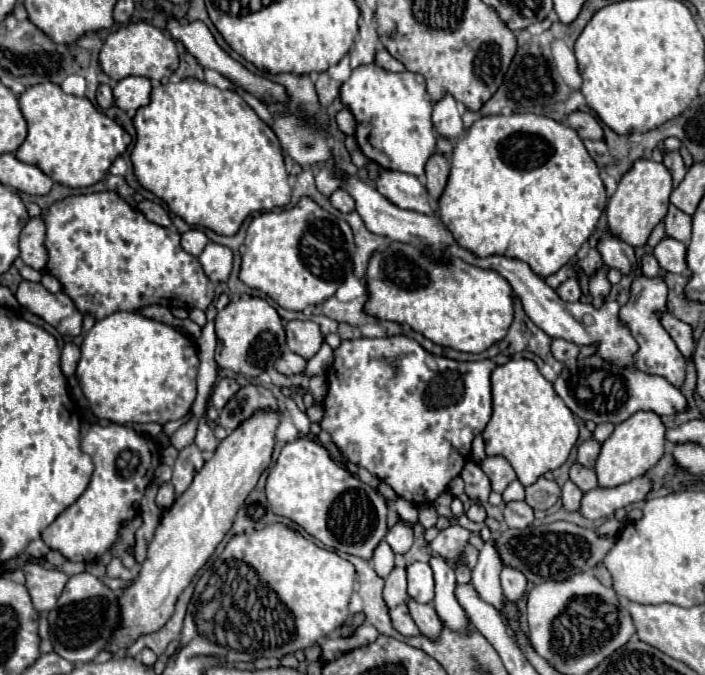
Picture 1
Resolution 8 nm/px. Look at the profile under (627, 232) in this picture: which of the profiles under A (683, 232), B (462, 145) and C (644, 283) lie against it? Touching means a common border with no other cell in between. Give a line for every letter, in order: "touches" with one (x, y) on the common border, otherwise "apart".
A: touches (667, 211)
B: touches (606, 206)
C: apart

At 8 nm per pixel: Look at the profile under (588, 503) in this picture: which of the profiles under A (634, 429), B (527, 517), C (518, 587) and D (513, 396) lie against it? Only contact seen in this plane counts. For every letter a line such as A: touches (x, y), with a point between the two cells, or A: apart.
A: touches (623, 483)
B: apart
C: apart
D: apart

